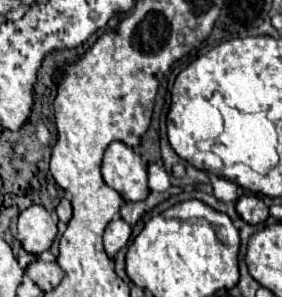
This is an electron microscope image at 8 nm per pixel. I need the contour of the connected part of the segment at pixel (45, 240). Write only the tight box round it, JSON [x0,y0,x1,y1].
[17,204,57,256]

